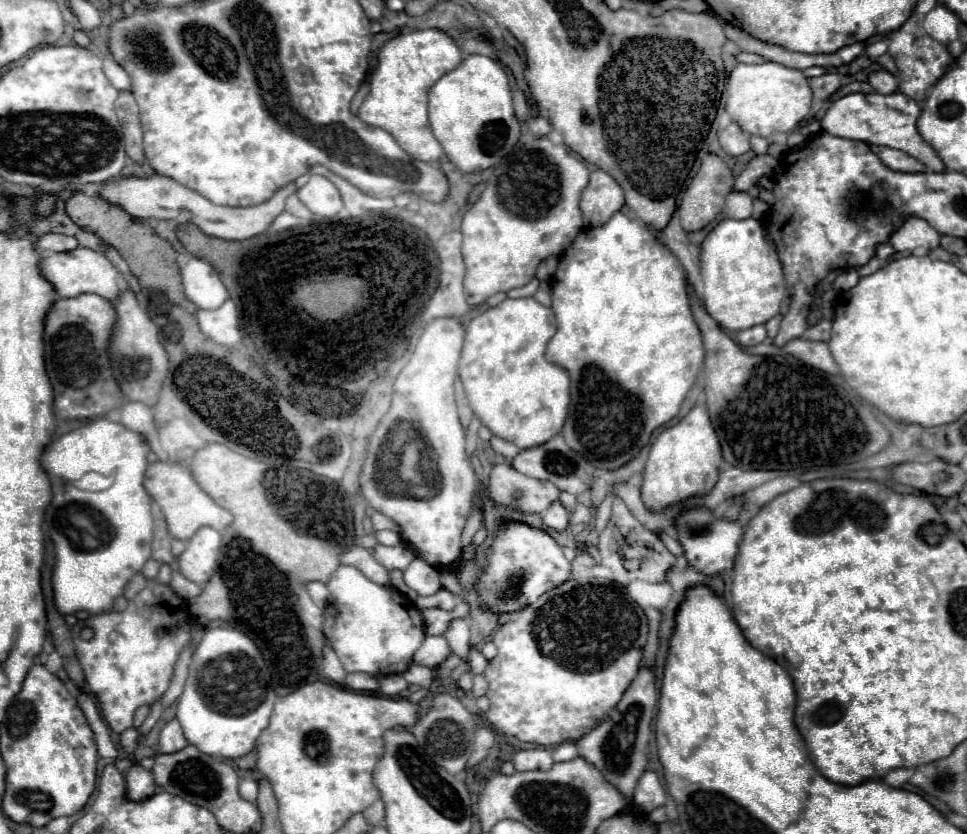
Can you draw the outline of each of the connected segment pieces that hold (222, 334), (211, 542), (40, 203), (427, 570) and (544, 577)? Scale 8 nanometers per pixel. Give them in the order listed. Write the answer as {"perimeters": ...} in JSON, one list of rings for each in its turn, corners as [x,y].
{"perimeters":[[[[228,300],[218,310],[200,310],[198,314],[200,330],[222,346],[240,346],[242,334],[238,326],[238,308],[232,300]]],[[[200,528],[188,540],[186,550],[178,558],[180,572],[188,580],[192,580],[196,584],[208,582],[212,572],[214,572],[214,568],[216,568],[220,546],[222,546],[222,536],[220,536],[218,530],[214,530],[214,528]]],[[[44,194],[44,196],[38,196],[36,198],[36,204],[34,206],[36,206],[36,210],[38,210],[40,216],[48,216],[48,214],[52,214],[54,204],[56,204],[56,198],[50,196],[50,194]]],[[[414,558],[404,570],[404,582],[420,596],[430,596],[442,588],[440,572],[420,558]]],[[[510,522],[500,526],[500,532],[494,538],[486,572],[480,578],[480,594],[482,602],[488,604],[492,612],[516,612],[570,578],[572,564],[566,560],[562,548],[554,542],[552,536],[526,524]]]]}

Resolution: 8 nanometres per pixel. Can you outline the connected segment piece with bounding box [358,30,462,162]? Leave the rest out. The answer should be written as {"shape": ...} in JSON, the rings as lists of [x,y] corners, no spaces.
{"shape":[[[416,30],[416,32],[394,36],[378,52],[378,68],[370,76],[370,92],[358,110],[360,120],[364,120],[370,126],[378,126],[378,128],[390,132],[394,136],[394,140],[404,148],[404,152],[408,152],[412,158],[424,160],[424,162],[438,162],[442,158],[442,148],[440,148],[440,142],[434,138],[434,132],[430,130],[430,120],[426,114],[428,112],[428,94],[430,94],[432,84],[440,76],[444,76],[446,72],[456,68],[460,64],[460,60],[462,60],[462,56],[460,56],[458,46],[454,44],[454,40],[450,36],[446,36],[440,30]]]}

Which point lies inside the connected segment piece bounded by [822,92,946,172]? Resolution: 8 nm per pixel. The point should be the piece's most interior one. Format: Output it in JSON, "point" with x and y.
{"point":[890,120]}

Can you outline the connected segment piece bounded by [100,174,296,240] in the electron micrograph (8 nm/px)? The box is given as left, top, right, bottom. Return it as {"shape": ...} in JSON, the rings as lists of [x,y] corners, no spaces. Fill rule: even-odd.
{"shape":[[[152,174],[150,178],[118,178],[112,180],[102,192],[100,196],[112,204],[122,206],[130,216],[134,218],[156,218],[156,220],[170,220],[170,218],[186,218],[188,222],[196,224],[204,234],[208,236],[216,236],[222,240],[246,240],[252,236],[258,236],[262,232],[266,232],[270,228],[270,224],[274,222],[274,218],[278,214],[284,212],[284,202],[290,194],[296,192],[294,184],[284,186],[282,190],[278,190],[268,202],[262,202],[258,206],[250,206],[250,208],[230,208],[230,206],[216,206],[210,200],[206,200],[204,196],[200,196],[198,192],[178,184],[176,180],[168,178],[168,176],[160,176],[160,174]]]}

